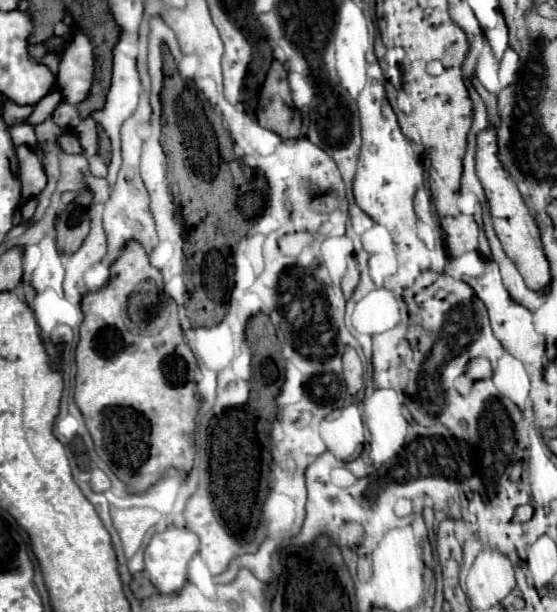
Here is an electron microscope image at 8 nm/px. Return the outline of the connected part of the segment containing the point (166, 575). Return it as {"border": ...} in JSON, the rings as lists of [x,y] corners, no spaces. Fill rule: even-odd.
{"border":[[[169,525],[165,531],[155,533],[145,549],[145,571],[147,571],[149,581],[161,593],[171,593],[171,591],[181,589],[187,581],[187,563],[197,553],[197,545],[199,545],[197,535],[185,527]]]}

